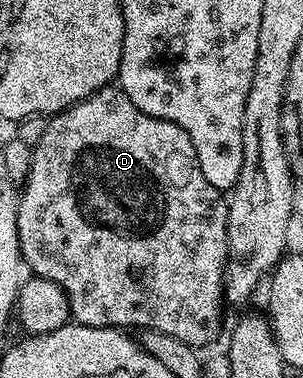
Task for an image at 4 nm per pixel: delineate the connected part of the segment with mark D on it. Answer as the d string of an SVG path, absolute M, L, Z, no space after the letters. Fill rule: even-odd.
M109 84L105 86L103 90L94 92L86 100L82 100L78 104L71 106L70 109L62 111L61 114L51 115L46 124L46 132L42 132L42 140L38 140L38 144L31 147L31 151L32 159L29 164L28 177L22 182L22 189L19 191L18 201L16 203L16 223L18 224L20 256L26 263L27 269L28 266L32 269L29 271L31 271L35 277L54 280L54 284L58 284L68 293L68 303L70 304L72 318L82 326L111 326L113 328L132 328L128 326L136 326L135 328L166 332L166 336L175 336L176 339L182 340L186 344L197 348L203 348L207 342L214 341L216 333L220 330L220 321L224 318L224 310L226 311L224 269L228 266L228 203L222 191L218 188L214 188L214 184L210 184L210 180L206 180L206 176L202 176L202 168L198 164L198 156L194 152L194 144L190 144L190 136L186 136L186 132L182 132L182 128L178 128L178 124L170 124L166 120L155 118L146 112L142 112L142 108L138 108L138 104L134 104L134 100L130 100L130 96L126 96L124 90Z

